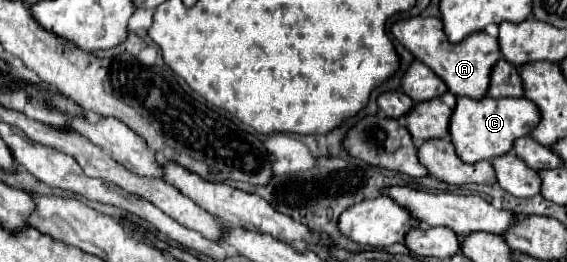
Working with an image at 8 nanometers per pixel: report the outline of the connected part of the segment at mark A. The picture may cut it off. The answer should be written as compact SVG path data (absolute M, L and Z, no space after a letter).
M416 16L398 20L392 26L392 34L404 48L408 48L420 62L424 62L428 68L432 68L446 84L448 90L454 96L466 96L472 100L480 100L488 96L488 80L492 74L492 68L500 60L500 46L498 38L488 36L486 32L476 32L468 36L468 40L462 40L460 44L450 44L444 36L444 26L440 18L432 16Z

